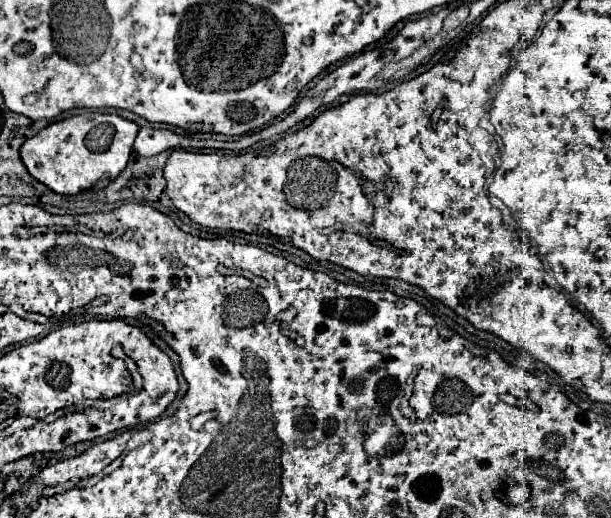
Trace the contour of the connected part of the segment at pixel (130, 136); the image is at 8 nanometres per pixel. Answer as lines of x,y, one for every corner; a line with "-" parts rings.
84,112
60,122
54,122
28,138
20,156
28,172
58,194
78,194
82,190
102,190
122,174
130,156
134,138
140,126
110,112

